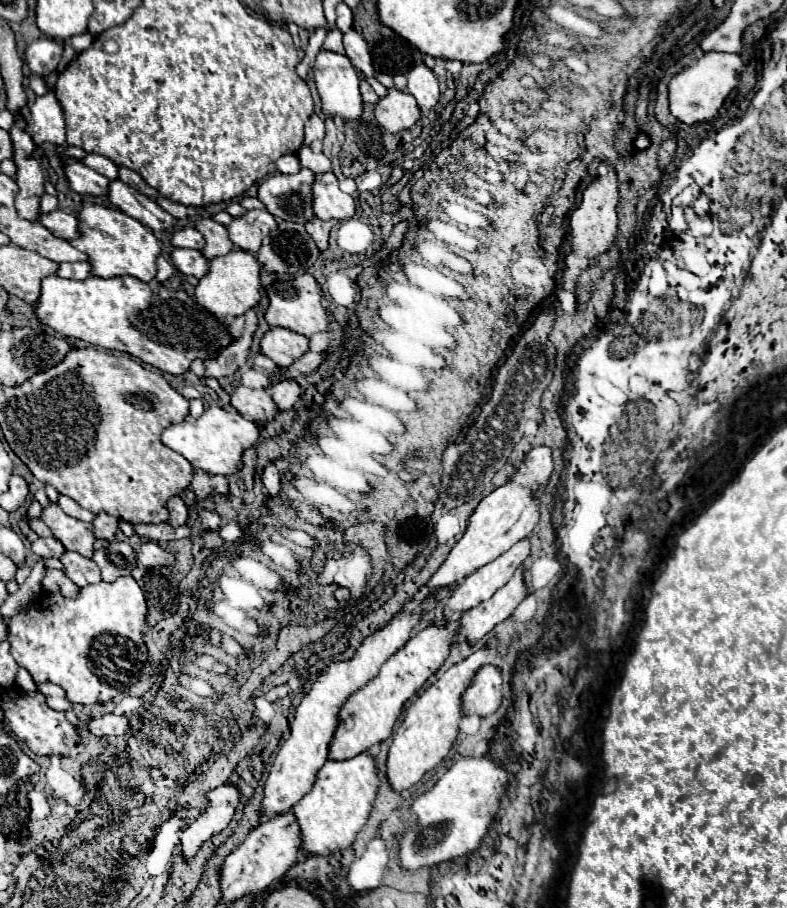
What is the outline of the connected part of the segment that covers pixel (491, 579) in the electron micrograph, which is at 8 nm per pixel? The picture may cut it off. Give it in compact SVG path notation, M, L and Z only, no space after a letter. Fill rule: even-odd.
M526 538L518 540L510 550L500 554L496 560L484 564L482 568L466 576L448 600L446 618L450 620L456 612L466 612L476 604L490 600L492 592L502 588L512 578L512 572L518 566L522 566L522 562L528 558L528 552L530 552L530 542Z

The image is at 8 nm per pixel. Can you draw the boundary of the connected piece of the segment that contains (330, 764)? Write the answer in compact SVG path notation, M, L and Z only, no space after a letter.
M368 752L350 760L326 760L318 772L314 788L292 808L302 830L302 850L308 854L330 854L348 848L368 820L378 786L380 778L376 760Z

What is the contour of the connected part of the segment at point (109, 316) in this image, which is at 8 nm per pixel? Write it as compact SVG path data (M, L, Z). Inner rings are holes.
M48 276L42 280L42 294L40 302L36 304L36 314L44 324L48 324L66 338L80 338L106 350L128 352L138 360L152 364L162 372L170 372L174 376L188 372L192 360L214 358L220 354L222 348L234 342L228 332L228 326L222 324L214 314L204 310L184 290L170 290L158 282L142 282L132 276L120 276L120 278L90 276L88 280L66 280L60 276Z

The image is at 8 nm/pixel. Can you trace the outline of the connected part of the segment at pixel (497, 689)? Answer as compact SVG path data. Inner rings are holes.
M492 664L482 666L474 676L474 682L462 696L464 714L488 716L498 710L502 702L502 676Z

